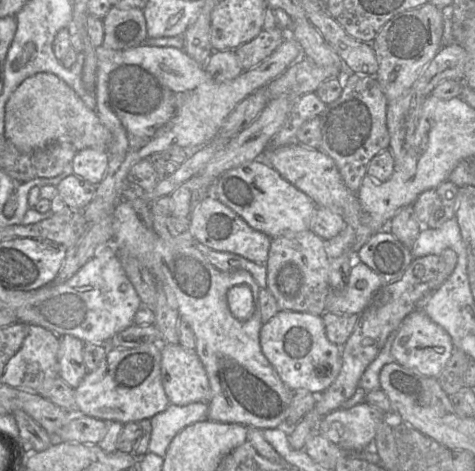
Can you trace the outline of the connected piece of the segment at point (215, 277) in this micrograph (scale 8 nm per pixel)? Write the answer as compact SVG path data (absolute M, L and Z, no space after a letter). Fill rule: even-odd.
M119 200L113 211L113 245L136 257L160 283L169 305L187 321L195 335L195 352L201 360L210 385L208 419L238 423L259 430L284 427L293 392L283 383L265 357L260 345L263 326L260 313L260 287L246 270L223 272L215 268L193 242L168 241L146 228L132 205ZM238 285L251 289L255 311L246 321L235 318L228 306L227 292Z

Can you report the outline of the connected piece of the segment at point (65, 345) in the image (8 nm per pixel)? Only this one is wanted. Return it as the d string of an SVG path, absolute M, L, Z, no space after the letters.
M71 335L59 336L58 375L74 390L88 372L83 360L83 348L82 340Z

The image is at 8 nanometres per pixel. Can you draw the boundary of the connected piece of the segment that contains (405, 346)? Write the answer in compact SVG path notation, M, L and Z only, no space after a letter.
M421 309L413 310L397 329L391 346L392 361L425 377L437 378L449 360L454 346L449 334Z

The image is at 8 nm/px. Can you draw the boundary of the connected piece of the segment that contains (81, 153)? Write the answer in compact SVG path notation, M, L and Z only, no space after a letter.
M85 148L77 151L71 163L73 174L97 186L107 171L108 162L107 151Z

